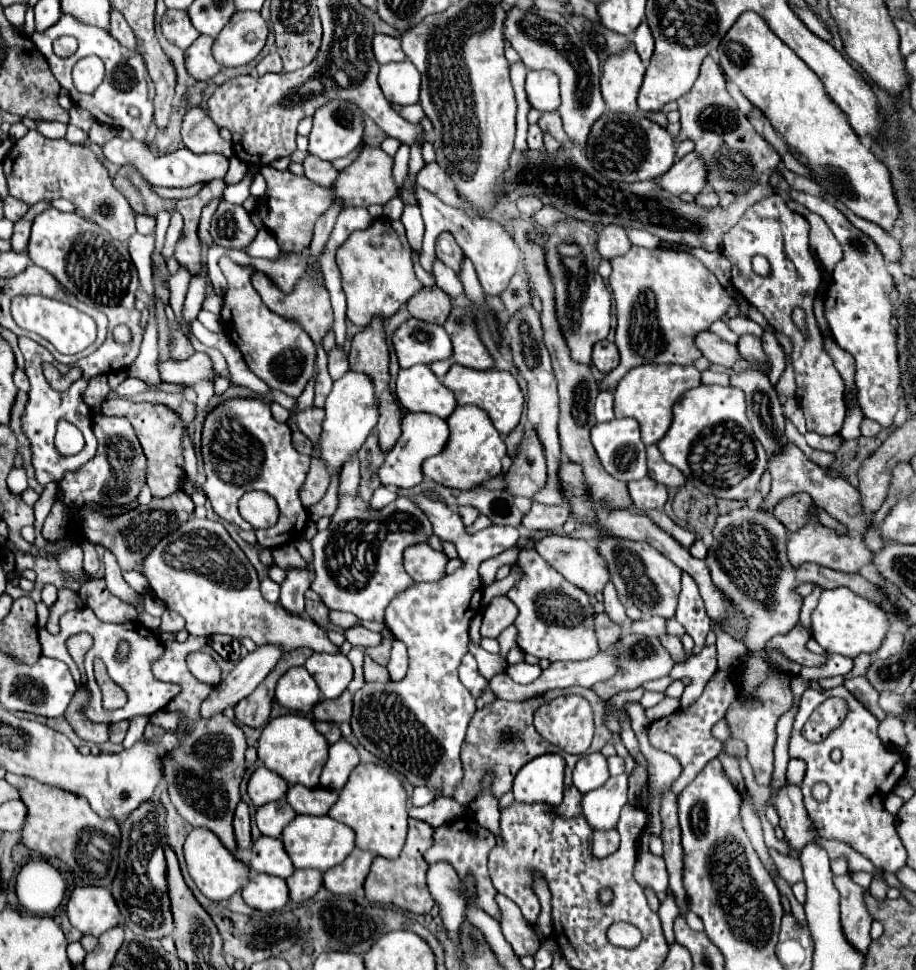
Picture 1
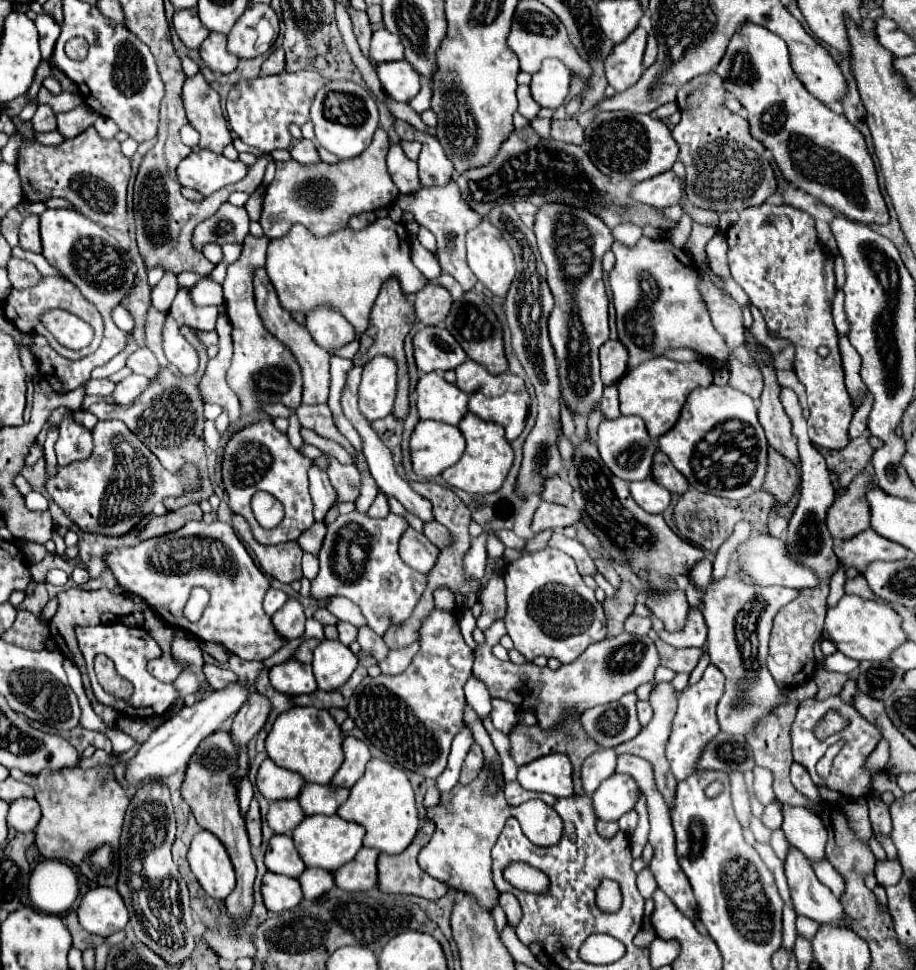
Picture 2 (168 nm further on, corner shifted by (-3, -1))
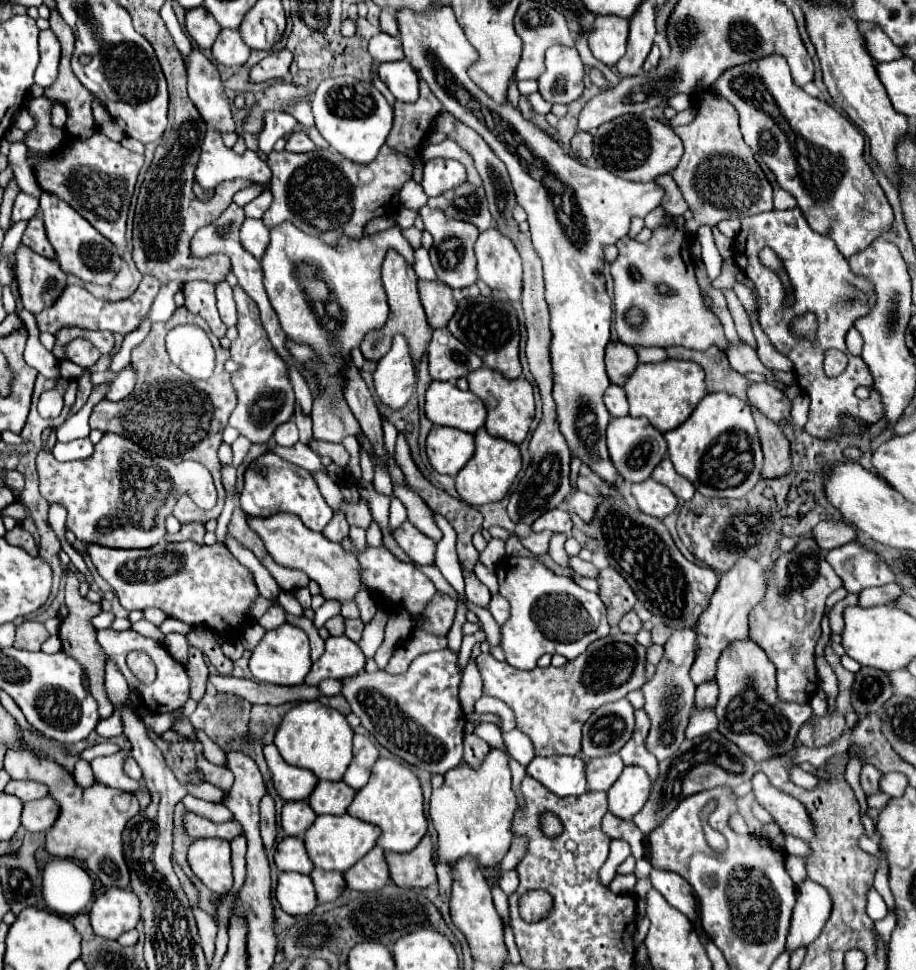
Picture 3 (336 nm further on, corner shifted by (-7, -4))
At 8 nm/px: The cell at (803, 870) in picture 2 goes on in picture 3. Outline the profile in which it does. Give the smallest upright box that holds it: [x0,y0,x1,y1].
[785,878,831,954]

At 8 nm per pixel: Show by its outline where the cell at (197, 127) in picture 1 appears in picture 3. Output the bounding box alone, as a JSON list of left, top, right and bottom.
[183,48,235,132]

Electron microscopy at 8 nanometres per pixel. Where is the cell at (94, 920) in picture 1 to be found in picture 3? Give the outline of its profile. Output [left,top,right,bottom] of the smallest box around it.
[89,888,139,940]

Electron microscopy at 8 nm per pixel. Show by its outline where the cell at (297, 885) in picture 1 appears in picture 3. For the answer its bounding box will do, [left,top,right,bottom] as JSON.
[311,868,345,904]

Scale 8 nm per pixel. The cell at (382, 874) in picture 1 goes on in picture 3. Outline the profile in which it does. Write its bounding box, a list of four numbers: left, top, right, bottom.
[385,834,435,888]

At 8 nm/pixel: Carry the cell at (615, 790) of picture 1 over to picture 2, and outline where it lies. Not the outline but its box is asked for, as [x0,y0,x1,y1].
[591,773,639,821]

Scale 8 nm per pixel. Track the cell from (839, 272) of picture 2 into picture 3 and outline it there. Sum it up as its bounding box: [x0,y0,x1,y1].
[715,56,893,256]

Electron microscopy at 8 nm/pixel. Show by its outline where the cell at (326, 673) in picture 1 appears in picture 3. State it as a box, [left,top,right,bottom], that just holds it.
[305,636,365,686]

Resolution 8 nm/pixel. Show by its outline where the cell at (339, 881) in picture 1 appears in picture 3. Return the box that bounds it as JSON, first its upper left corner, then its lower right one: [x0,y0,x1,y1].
[345,846,389,892]

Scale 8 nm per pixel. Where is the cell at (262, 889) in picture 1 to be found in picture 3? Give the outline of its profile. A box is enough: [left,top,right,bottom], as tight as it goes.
[275,872,317,916]

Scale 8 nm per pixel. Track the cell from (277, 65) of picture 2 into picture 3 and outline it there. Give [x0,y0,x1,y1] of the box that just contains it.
[249,48,291,84]

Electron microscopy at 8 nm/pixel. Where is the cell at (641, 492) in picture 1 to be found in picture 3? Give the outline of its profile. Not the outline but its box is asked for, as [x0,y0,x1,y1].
[631,478,677,520]

